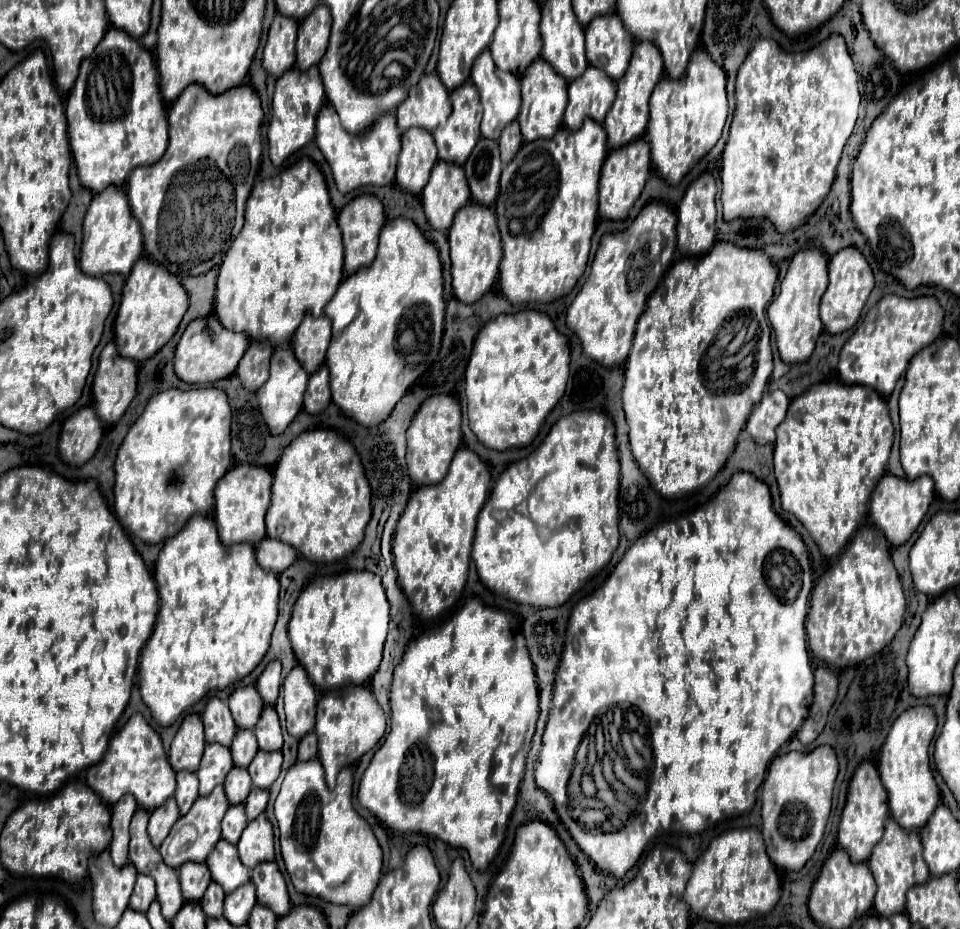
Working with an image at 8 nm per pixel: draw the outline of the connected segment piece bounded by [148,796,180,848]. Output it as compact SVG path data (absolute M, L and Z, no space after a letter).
M170 796L160 808L154 808L150 814L150 822L148 822L148 834L152 838L152 844L158 848L164 838L168 836L172 824L180 818L180 812L176 808L176 798Z

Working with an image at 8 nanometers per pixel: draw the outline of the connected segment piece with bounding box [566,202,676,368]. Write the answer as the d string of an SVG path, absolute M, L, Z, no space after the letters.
M662 202L646 204L634 222L616 234L604 234L590 276L568 308L566 322L578 334L588 358L606 368L622 364L630 352L636 320L648 296L668 272L676 250L676 214Z

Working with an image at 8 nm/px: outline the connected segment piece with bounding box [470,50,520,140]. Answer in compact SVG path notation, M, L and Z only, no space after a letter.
M484 50L478 60L472 66L472 74L470 78L474 80L478 92L480 92L480 100L484 106L484 118L482 118L482 136L484 138L492 138L498 140L500 132L504 130L504 126L516 118L518 110L520 110L520 82L516 76L512 76L512 72L500 72L492 60L490 50Z

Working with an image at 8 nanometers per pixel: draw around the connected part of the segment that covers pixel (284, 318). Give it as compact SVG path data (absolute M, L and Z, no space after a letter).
M302 158L284 168L278 176L260 180L252 188L246 202L244 228L232 242L232 248L224 254L218 272L214 312L228 330L246 332L254 340L266 338L278 346L292 338L306 310L312 310L314 316L324 314L324 306L342 280L342 264L342 232L336 222L336 210L330 202L326 180L316 162Z

